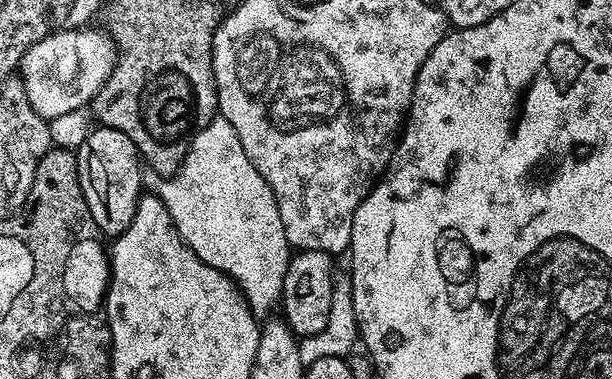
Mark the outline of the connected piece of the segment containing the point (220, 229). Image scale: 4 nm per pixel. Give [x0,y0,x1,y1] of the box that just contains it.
[146,117,290,316]

